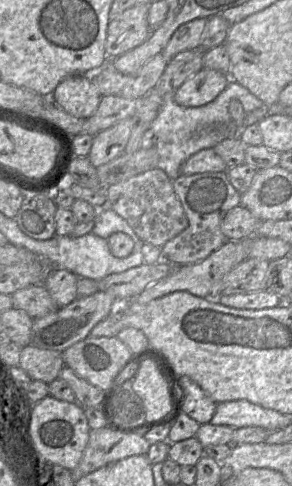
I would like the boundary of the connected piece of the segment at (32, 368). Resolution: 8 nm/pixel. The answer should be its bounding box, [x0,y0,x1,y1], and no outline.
[19,344,65,384]

